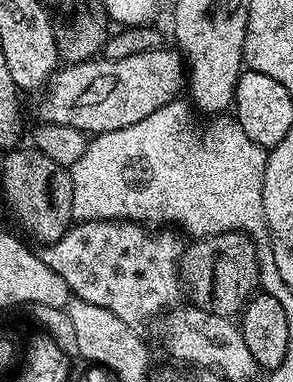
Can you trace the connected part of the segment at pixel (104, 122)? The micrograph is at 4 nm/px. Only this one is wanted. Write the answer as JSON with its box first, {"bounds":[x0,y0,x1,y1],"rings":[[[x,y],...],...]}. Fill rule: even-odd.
{"bounds":[39,47,186,135],"rings":[[[161,47],[159,49],[142,51],[141,54],[130,55],[128,58],[114,59],[113,61],[93,59],[90,61],[80,61],[77,65],[65,64],[63,67],[57,68],[50,84],[47,86],[46,92],[43,94],[45,97],[44,102],[40,105],[39,120],[53,125],[65,125],[66,127],[82,129],[89,135],[95,135],[97,133],[105,133],[106,131],[118,131],[122,127],[130,127],[130,123],[139,123],[141,119],[146,119],[146,115],[154,115],[154,111],[158,111],[158,107],[166,107],[166,103],[177,100],[186,89],[185,58],[175,48],[172,49]]]}

